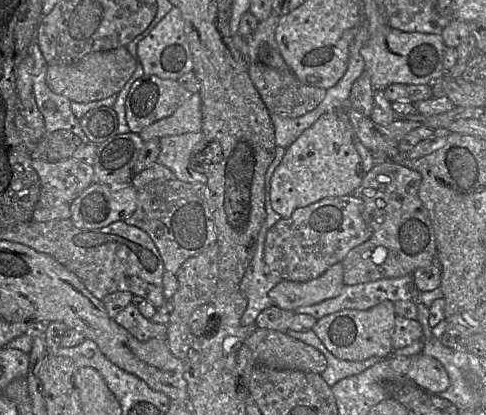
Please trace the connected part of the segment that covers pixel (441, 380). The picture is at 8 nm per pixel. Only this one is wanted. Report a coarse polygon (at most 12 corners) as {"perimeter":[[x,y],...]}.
{"perimeter":[[423,353],[406,377],[432,394],[449,387],[443,365]]}

